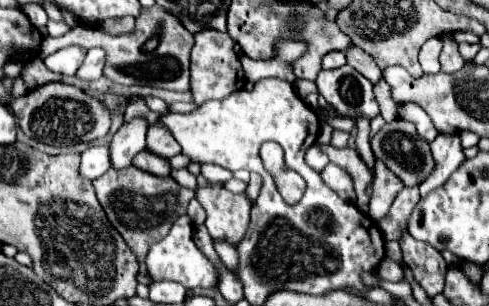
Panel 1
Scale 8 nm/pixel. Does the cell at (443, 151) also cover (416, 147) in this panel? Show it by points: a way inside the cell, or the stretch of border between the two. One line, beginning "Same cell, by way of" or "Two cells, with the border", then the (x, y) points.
Two cells, with the border (419, 186), (436, 169), (436, 161), (434, 160), (430, 148), (430, 143)

